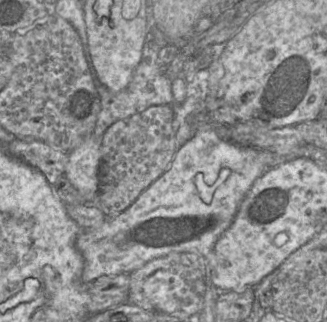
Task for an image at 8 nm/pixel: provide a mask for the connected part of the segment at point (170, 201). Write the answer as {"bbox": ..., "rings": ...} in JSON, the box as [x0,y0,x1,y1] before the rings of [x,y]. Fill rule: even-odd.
{"bbox":[75,129,272,284],"rings":[[[198,129],[190,140],[177,149],[167,170],[127,209],[115,216],[108,216],[98,228],[80,232],[75,244],[84,259],[82,281],[89,284],[104,275],[130,274],[153,259],[175,252],[198,253],[208,264],[215,243],[231,225],[240,202],[253,183],[271,168],[265,165],[265,153],[272,152],[223,140],[211,129]]]}

